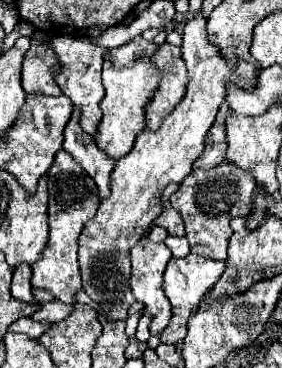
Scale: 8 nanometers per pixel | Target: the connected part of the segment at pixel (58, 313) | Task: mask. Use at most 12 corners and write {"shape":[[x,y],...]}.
{"shape":[[59,301],[41,303],[31,319],[49,323],[61,321],[71,307]]}

